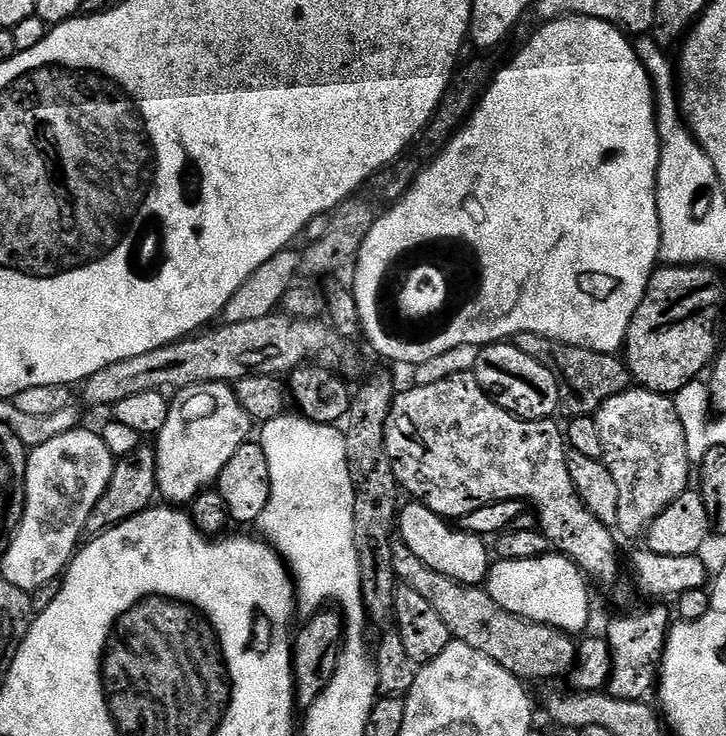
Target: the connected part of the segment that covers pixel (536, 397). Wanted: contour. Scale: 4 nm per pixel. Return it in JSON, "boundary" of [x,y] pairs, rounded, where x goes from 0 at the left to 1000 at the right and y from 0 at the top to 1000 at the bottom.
{"boundary":[[[709,466],[665,469],[653,510],[664,530],[680,548],[718,571],[753,571],[767,564],[766,553],[773,553],[771,526],[763,508],[758,508],[758,503],[752,503],[747,492],[736,492],[730,481],[719,481]]]}

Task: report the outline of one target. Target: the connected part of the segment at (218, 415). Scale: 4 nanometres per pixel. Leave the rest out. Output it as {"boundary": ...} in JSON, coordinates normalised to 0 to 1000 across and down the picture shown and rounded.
{"boundary":[[[269,522],[247,529],[236,539],[231,552],[229,579],[223,579],[220,591],[213,594],[215,617],[215,666],[222,681],[237,688],[263,686],[273,670],[291,664],[302,652],[311,628],[343,596],[342,586],[350,582],[350,572],[342,565],[325,539],[325,529],[313,522]]]}

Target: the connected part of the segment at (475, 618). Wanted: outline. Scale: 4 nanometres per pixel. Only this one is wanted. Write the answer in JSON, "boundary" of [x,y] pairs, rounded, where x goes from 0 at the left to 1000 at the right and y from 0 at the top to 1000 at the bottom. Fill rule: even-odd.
{"boundary":[[[550,731],[541,732],[540,751],[547,789],[565,796],[565,802],[576,802],[576,807],[598,823],[609,845],[614,845],[614,856],[620,856],[624,870],[653,878],[653,883],[669,889],[669,894],[678,894],[719,927],[766,924],[770,918],[781,920],[792,908],[796,875],[784,860],[756,848],[737,848],[734,842],[702,834],[691,829],[691,823],[686,823],[686,818],[680,818],[678,808],[665,798],[638,793],[614,785],[614,780],[592,774],[576,764],[570,753],[565,753]]]}

